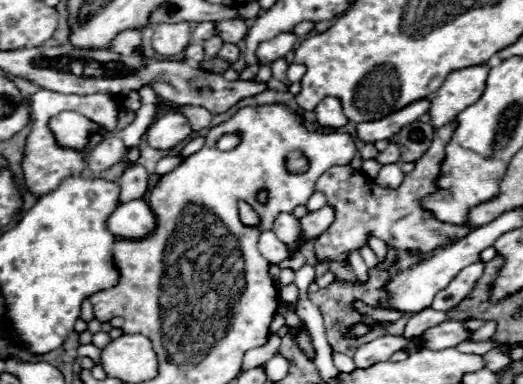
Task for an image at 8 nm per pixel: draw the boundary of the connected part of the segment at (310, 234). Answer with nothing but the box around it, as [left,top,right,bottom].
[288,205,334,255]

